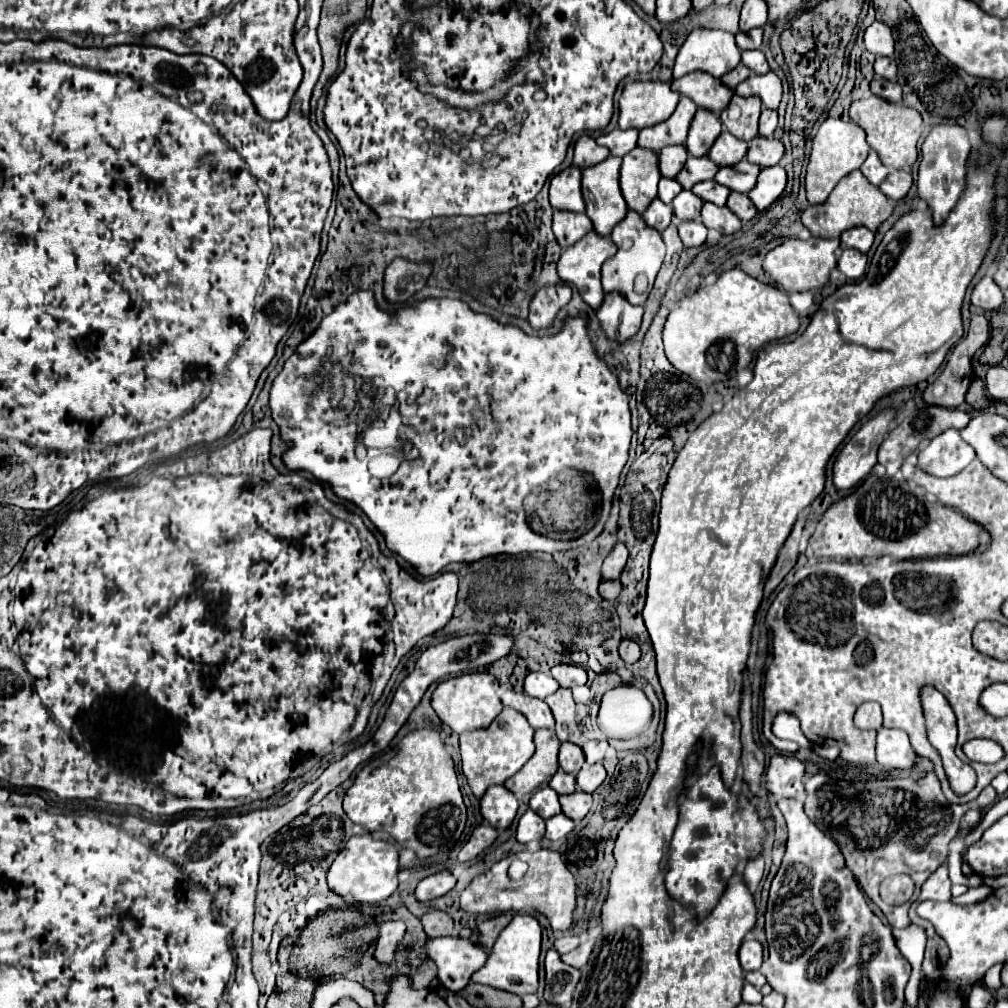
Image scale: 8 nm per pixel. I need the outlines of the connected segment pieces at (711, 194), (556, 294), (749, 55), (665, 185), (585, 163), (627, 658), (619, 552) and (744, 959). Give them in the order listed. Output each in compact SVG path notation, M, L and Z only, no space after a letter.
M702 181L692 187L692 193L696 193L702 201L710 201L716 205L726 205L726 199L730 195L730 189L716 183L716 181Z
M546 285L540 287L530 301L528 321L534 329L548 327L556 313L570 301L572 291L568 285Z
M754 49L754 51L742 51L742 63L752 71L752 73L766 73L770 67L768 67L768 61L766 61L766 55L760 51L760 49Z
M662 177L660 179L660 185L658 185L658 197L664 201L664 203L672 203L672 199L682 191L684 187L676 181L676 179L670 179L670 177Z
M582 135L576 145L574 145L574 165L580 167L580 169L586 169L586 167L592 167L592 165L598 165L600 161L608 159L610 153L608 149L600 147L594 137L590 135Z
M624 639L620 643L620 657L624 663L636 663L640 659L640 647L634 641Z
M616 543L612 553L604 559L602 565L602 579L620 579L620 573L624 571L628 559L628 549L622 543Z
M746 939L740 947L740 965L744 971L758 971L762 965L762 945L756 939Z

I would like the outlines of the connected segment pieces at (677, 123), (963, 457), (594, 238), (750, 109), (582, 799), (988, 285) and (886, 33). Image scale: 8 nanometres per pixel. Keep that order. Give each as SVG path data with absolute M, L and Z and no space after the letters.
M682 97L670 119L662 121L658 125L644 127L640 131L638 145L646 147L646 149L652 149L652 151L660 151L660 149L664 149L668 145L680 145L680 143L684 143L686 135L688 135L690 121L692 121L692 117L694 117L694 113L698 109L692 103L694 101L690 97Z
M948 429L934 437L928 447L918 453L918 467L934 477L954 477L974 459L974 449L956 429Z
M586 233L578 243L564 249L558 261L558 275L566 283L574 283L582 299L598 309L604 299L604 289L600 281L600 267L606 259L616 253L616 243L600 233Z
M734 95L730 105L720 113L722 125L734 137L742 141L752 141L758 135L758 119L760 119L760 97L740 97Z
M576 789L576 793L568 793L568 795L560 795L560 805L564 815L568 815L572 821L582 821L592 805L592 795Z
M982 277L976 287L972 289L972 305L986 309L986 311L996 311L1004 303L1004 295L1000 287L994 283L992 277Z
M874 21L866 33L864 33L864 43L866 49L874 55L892 55L894 53L894 37L892 37L892 29L882 23L882 21Z

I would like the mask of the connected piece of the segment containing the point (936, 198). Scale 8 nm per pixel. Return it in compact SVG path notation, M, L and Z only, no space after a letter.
M938 125L930 131L922 145L922 161L918 173L918 197L926 201L932 211L934 225L942 225L948 213L956 207L962 191L966 189L966 165L970 155L970 141L966 129L958 125Z

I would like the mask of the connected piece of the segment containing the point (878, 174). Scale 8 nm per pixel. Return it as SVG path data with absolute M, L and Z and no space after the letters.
M870 151L868 159L862 163L860 171L862 171L864 177L866 177L872 185L876 185L876 187L878 187L878 185L884 181L884 177L890 173L890 169L880 161L880 157L878 157L876 151Z

